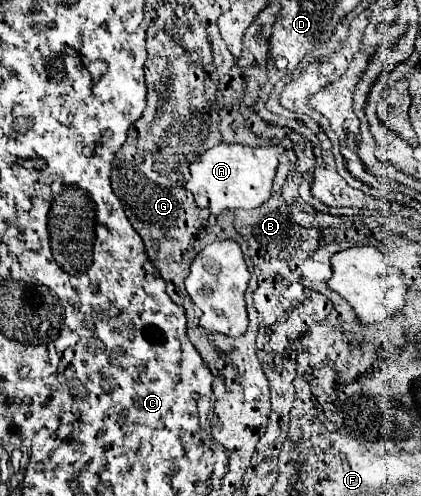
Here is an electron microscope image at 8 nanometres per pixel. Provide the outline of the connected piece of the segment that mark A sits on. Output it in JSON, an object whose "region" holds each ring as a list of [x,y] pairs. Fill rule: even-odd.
{"region":[[[218,144],[190,164],[190,180],[186,182],[186,188],[192,192],[196,206],[210,210],[214,216],[226,210],[258,208],[270,198],[272,180],[282,154],[282,146],[250,148],[242,144]]]}

